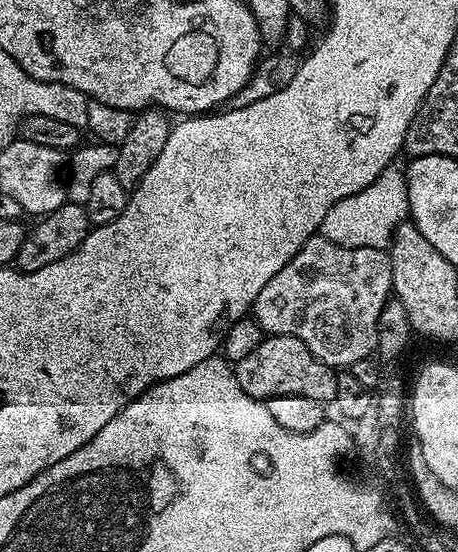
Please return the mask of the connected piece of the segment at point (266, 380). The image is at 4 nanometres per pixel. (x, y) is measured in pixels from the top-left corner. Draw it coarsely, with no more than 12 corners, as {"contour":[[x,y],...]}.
{"contour":[[267,335],[233,374],[268,400],[334,400],[337,375],[297,337]]}

